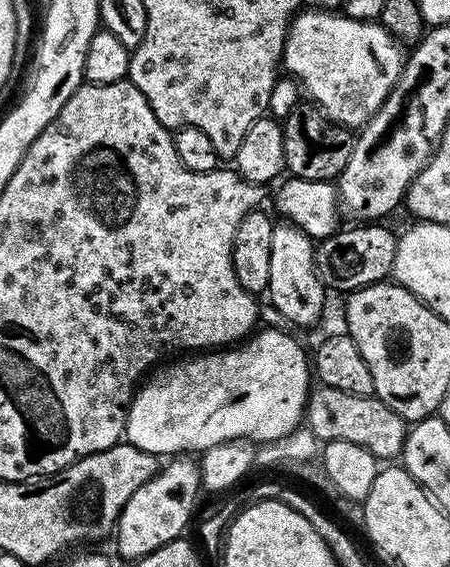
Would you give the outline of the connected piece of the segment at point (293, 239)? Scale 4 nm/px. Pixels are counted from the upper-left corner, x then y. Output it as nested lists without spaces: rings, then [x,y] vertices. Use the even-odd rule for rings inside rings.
[[[291,223],[273,224],[274,236],[270,243],[270,283],[266,297],[272,300],[272,305],[292,325],[316,325],[324,313],[324,294],[326,288],[316,271],[316,250],[311,237],[306,235],[296,225]]]

